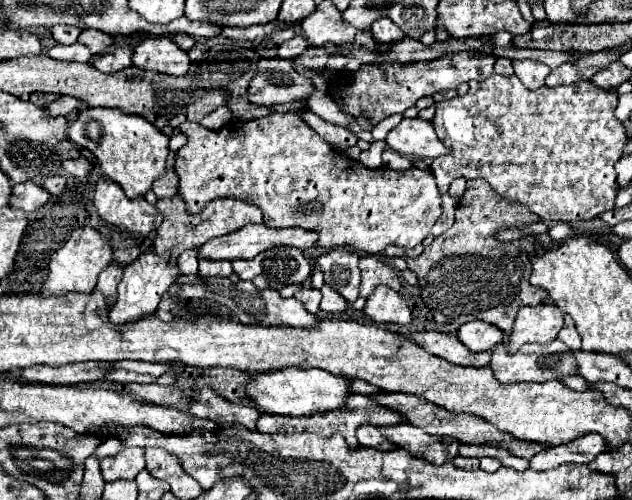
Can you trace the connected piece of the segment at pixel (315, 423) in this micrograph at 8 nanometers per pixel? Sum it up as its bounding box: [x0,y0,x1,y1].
[256,394,402,448]

